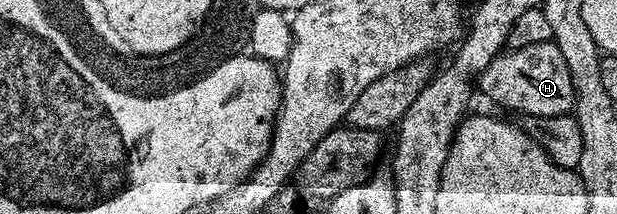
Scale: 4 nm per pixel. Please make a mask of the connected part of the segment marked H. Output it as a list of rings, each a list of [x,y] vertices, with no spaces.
[[[555,40],[501,52],[479,73],[478,89],[494,104],[513,109],[516,113],[525,113],[529,119],[571,114],[576,104],[570,67],[566,67],[566,59],[562,59],[562,51],[558,51]]]

